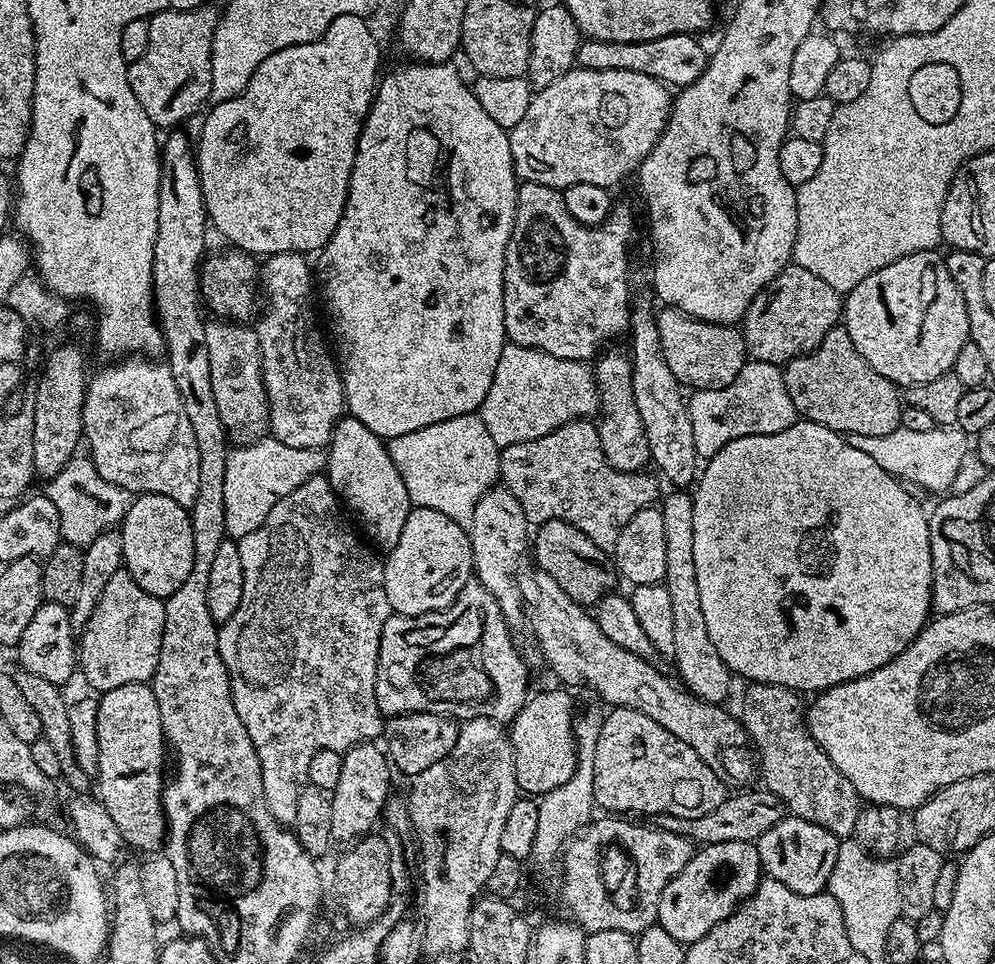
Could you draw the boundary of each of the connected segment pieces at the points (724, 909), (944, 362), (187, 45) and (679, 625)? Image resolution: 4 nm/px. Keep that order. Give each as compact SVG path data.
M718 842L693 851L690 862L662 890L656 915L659 927L685 946L698 942L756 893L762 879L758 850L753 842Z
M939 251L906 254L882 270L874 270L854 290L850 290L842 300L842 326L854 342L854 350L882 374L882 378L897 386L931 382L942 374L953 371L962 346L968 341L968 319L966 302L954 286L954 278L944 265L944 256Z
M207 6L155 12L148 20L150 43L146 45L142 58L131 61L126 71L134 98L142 102L146 118L150 118L157 129L175 129L209 103L212 39L218 21L220 12Z
M672 490L662 500L660 513L666 530L666 574L662 581L670 590L670 603L674 610L674 654L671 659L680 671L683 687L706 704L725 703L732 688L734 674L722 662L710 634L706 631L706 617L702 615L702 598L698 595L698 578L694 574L694 502L684 490Z

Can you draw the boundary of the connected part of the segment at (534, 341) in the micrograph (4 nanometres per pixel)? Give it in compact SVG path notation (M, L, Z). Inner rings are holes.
M524 182L516 189L516 221L512 227L512 237L504 255L504 335L511 343L527 348L536 348L539 352L554 354L554 358L591 361L611 340L627 333L632 319L630 291L628 292L628 251L632 248L632 239L636 236L636 220L632 217L632 208L628 204L617 203L612 215L602 224L587 228L572 217L566 210L563 191L542 186L538 182Z

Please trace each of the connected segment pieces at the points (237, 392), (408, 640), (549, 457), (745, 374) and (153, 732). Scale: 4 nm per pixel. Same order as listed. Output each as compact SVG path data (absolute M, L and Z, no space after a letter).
M212 318L204 325L206 351L210 353L210 386L214 386L214 403L222 417L222 426L233 445L253 444L269 435L268 395L260 365L260 347L256 329L227 318Z
M470 582L458 594L458 598L441 612L427 612L421 616L397 616L395 614L388 617L382 626L382 638L380 639L380 657L378 658L378 670L376 671L376 701L380 711L385 717L401 716L404 712L437 712L440 716L455 718L457 721L473 720L474 718L490 718L497 720L500 724L507 725L524 709L525 700L529 699L528 692L528 668L524 665L524 660L520 657L518 649L512 645L512 632L510 621L502 614L494 594L486 590L479 582Z
M588 418L571 420L542 438L500 449L500 480L518 498L529 525L539 526L548 520L570 522L606 553L615 549L618 534L638 510L657 503L661 495L657 477L648 475L647 471L614 470L602 454L599 427Z
M754 359L745 361L738 378L729 387L693 391L688 400L688 413L697 457L704 460L734 438L778 433L788 429L798 419L790 394L786 391L783 369L777 364Z
M127 684L126 686L118 686L114 690L103 693L98 700L98 770L94 777L94 784L100 787L98 791L98 799L106 806L106 811L109 812L110 818L114 818L115 824L118 825L118 830L122 834L125 845L129 849L141 848L144 854L152 854L157 851L156 848L165 843L166 840L166 821L164 819L164 786L166 783L166 772L164 776L164 752L166 756L166 741L164 739L164 727L162 726L162 718L158 710L158 702L154 698L151 687L148 684Z

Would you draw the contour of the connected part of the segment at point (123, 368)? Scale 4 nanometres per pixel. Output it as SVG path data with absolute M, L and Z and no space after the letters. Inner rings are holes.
M124 358L112 362L109 368L89 379L82 410L87 455L106 482L114 482L125 492L162 494L166 498L174 498L178 506L191 509L198 498L198 442L194 438L190 418L186 418L186 410L182 410L182 398L178 394L178 386L174 386L167 363L155 364L152 360L155 359Z

